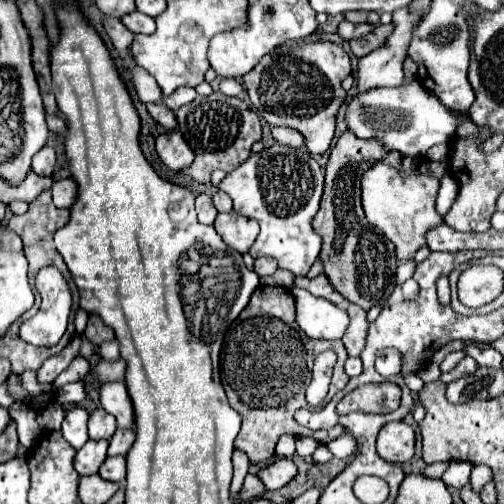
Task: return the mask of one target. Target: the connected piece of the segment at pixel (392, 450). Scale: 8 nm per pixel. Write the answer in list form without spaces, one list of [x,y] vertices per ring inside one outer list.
[[[390,422],[378,434],[378,454],[386,462],[402,464],[414,456],[416,434],[406,422]]]

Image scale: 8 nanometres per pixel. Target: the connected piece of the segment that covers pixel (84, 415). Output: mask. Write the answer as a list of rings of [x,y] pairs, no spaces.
[[[72,408],[68,410],[64,422],[62,422],[62,434],[68,440],[68,444],[76,450],[80,450],[88,442],[88,412],[84,408]]]

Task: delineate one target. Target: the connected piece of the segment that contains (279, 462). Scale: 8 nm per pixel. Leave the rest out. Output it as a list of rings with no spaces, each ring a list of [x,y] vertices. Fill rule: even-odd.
[[[276,458],[274,464],[270,464],[258,472],[260,480],[264,482],[264,486],[268,490],[280,490],[290,480],[294,480],[296,474],[298,474],[298,468],[290,458]]]

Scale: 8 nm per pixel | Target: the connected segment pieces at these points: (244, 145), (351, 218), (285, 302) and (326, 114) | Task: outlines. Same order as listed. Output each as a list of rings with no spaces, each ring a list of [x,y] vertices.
[[[212,92],[210,96],[196,96],[196,100],[176,110],[176,120],[178,130],[196,154],[194,162],[182,172],[202,184],[210,184],[210,174],[218,168],[224,172],[232,172],[234,168],[238,168],[244,160],[248,160],[252,144],[262,138],[260,118],[248,106],[248,102],[240,98],[228,98],[222,92]]]
[[[346,130],[336,146],[330,152],[328,164],[326,164],[326,186],[324,186],[324,196],[322,196],[322,204],[320,210],[314,218],[314,230],[322,236],[322,252],[320,252],[320,260],[324,262],[324,272],[330,280],[330,284],[352,304],[358,304],[364,310],[370,310],[372,306],[384,306],[388,296],[392,294],[394,286],[396,286],[396,248],[394,244],[384,238],[374,226],[368,224],[364,212],[362,212],[362,204],[360,204],[360,180],[362,174],[374,166],[376,162],[380,162],[386,156],[386,148],[380,140],[362,140],[358,136],[354,136],[354,132]]]
[[[258,286],[248,306],[230,324],[220,352],[220,376],[230,406],[242,416],[242,430],[236,438],[236,448],[242,450],[252,464],[272,458],[282,434],[310,436],[320,444],[328,444],[346,432],[342,426],[334,426],[334,430],[318,432],[316,436],[312,430],[298,426],[294,420],[294,412],[306,406],[304,392],[310,384],[312,362],[324,350],[334,350],[340,358],[348,358],[342,340],[312,340],[300,330],[296,324],[294,296],[282,286]]]
[[[314,42],[298,46],[282,46],[264,56],[250,76],[244,76],[254,110],[272,126],[288,126],[302,132],[312,154],[330,148],[336,128],[336,114],[346,98],[342,80],[352,72],[350,56],[342,46],[332,42]]]

